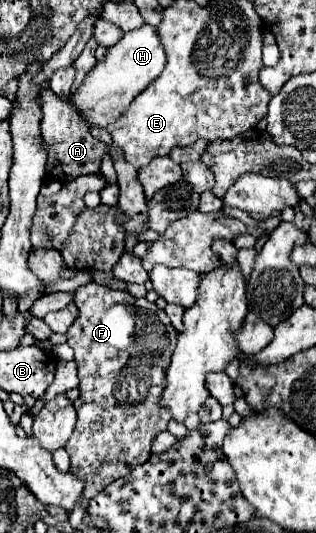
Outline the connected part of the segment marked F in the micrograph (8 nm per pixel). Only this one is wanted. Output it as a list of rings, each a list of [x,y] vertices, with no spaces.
[[[87,283],[75,289],[73,301],[79,309],[79,315],[67,331],[67,343],[75,351],[81,395],[73,403],[77,411],[77,425],[65,449],[71,457],[71,471],[79,473],[87,481],[89,501],[115,479],[125,477],[131,473],[131,469],[143,465],[151,455],[151,443],[155,435],[167,431],[167,413],[159,413],[159,397],[179,333],[163,309],[159,309],[155,303],[149,303],[145,297],[133,297],[127,291],[113,291],[97,283]]]

